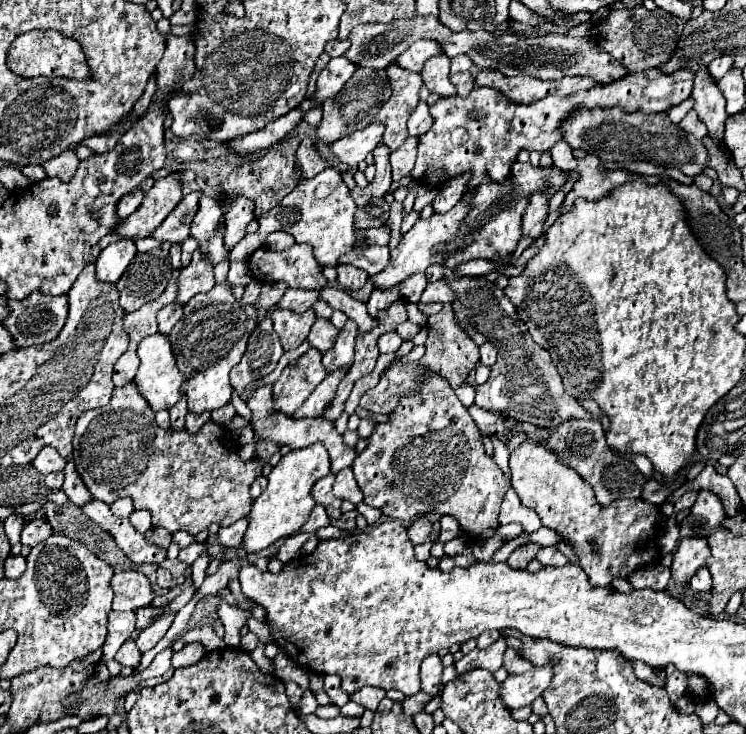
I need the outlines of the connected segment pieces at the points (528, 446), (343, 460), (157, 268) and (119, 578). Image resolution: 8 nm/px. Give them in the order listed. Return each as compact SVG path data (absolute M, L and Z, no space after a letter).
M526 441L522 447L510 453L510 471L512 471L512 487L518 493L524 507L530 507L538 513L544 527L550 527L558 531L566 539L566 543L572 547L574 555L578 557L578 567L588 575L590 585L594 587L612 587L612 579L618 575L622 579L630 579L630 575L640 567L654 565L656 559L660 559L658 551L658 531L660 531L660 511L652 503L644 503L642 499L622 499L614 501L610 505L600 505L594 497L594 491L590 485L586 485L582 479L578 479L578 473L562 463L558 463L558 457L548 451L546 447Z
M266 385L266 387L256 389L254 395L248 399L248 407L250 407L250 411L252 411L252 421L250 421L250 425L252 425L254 435L256 435L258 439L266 439L266 441L272 441L272 443L288 445L288 447L292 447L292 449L302 449L302 447L308 447L308 445L312 445L312 443L318 443L318 441L320 441L320 443L326 447L328 455L330 455L330 465L332 465L330 471L332 471L334 475L336 475L340 469L352 465L356 453L354 453L354 449L344 447L342 435L336 433L332 421L318 417L293 419L292 417L288 417L288 415L276 413L274 407L272 407L272 395L270 395L270 393L272 393L272 389L270 389L270 385Z
M152 251L138 253L130 267L116 283L120 291L120 305L124 311L140 309L144 303L162 295L172 275L172 263L168 253Z
M122 571L116 573L110 581L114 589L114 611L132 611L138 607L146 607L156 597L150 579L140 571Z

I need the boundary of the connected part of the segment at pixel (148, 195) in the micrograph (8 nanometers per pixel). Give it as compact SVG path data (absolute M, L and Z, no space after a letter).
M168 175L166 179L156 181L152 189L144 193L142 207L138 207L134 215L120 219L118 227L114 227L114 233L122 239L152 235L158 229L158 225L166 219L166 215L180 203L180 199L182 187L178 175Z

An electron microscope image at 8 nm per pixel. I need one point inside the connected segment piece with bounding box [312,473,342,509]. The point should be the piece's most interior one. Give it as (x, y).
(322, 492)

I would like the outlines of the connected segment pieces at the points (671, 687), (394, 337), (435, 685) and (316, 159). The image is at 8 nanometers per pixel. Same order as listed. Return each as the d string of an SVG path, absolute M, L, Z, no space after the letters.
M668 665L664 671L666 671L666 685L664 685L664 689L666 689L670 701L676 703L686 691L686 675L680 673L678 669L674 669L672 665Z
M394 331L394 333L384 333L380 339L378 339L378 349L380 353L394 353L398 347L402 345L402 339L400 335Z
M428 655L422 661L422 669L420 669L420 677L422 677L422 691L426 691L428 695L436 697L440 693L440 681L442 681L442 661L440 657Z
M304 139L296 151L296 169L300 171L300 181L310 179L314 175L318 175L320 171L324 171L326 167L330 167L328 161L320 159L320 155L314 149L314 141L312 139Z

